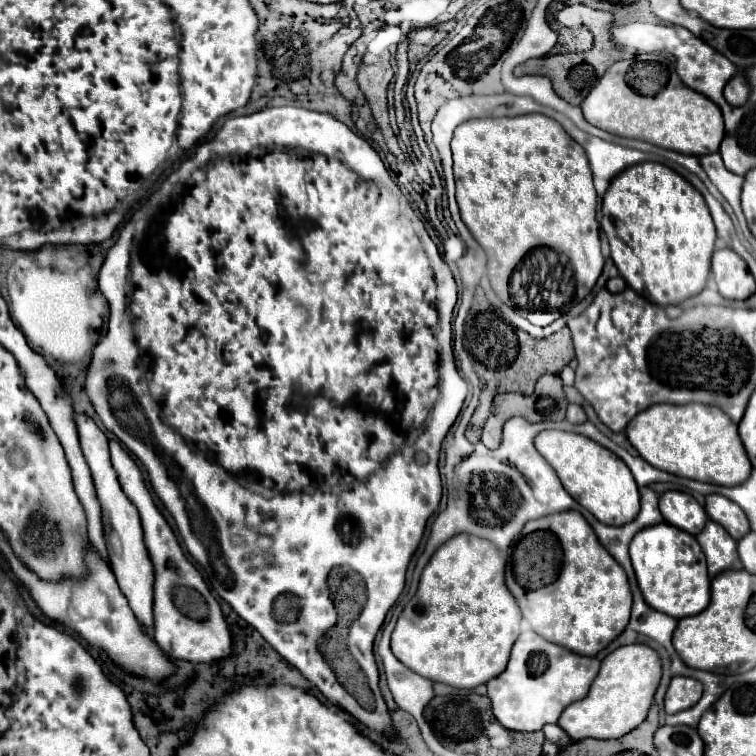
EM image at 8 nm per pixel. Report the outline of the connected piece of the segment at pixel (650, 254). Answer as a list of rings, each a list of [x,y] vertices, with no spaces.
[[[637,163],[621,171],[603,195],[603,219],[601,229],[611,243],[611,257],[627,281],[637,293],[647,293],[653,303],[675,305],[687,297],[697,295],[707,281],[711,269],[711,253],[715,243],[715,225],[709,207],[701,193],[679,173],[661,163]]]

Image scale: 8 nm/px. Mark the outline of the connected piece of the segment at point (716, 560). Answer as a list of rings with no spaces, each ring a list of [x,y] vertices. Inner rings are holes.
[[[709,519],[705,529],[697,535],[697,541],[707,557],[707,567],[711,577],[727,569],[743,569],[743,563],[739,561],[737,555],[737,543],[719,523],[713,523]]]

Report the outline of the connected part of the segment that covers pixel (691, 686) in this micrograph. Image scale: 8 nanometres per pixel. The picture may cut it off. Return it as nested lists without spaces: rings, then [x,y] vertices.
[[[673,677],[665,695],[665,711],[677,713],[681,709],[693,707],[703,693],[701,681],[693,677]]]

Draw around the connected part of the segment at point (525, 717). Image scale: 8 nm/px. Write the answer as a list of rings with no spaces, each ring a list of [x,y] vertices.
[[[531,629],[523,631],[513,645],[507,669],[487,683],[493,715],[511,731],[539,731],[547,723],[557,723],[567,705],[587,695],[599,665],[601,661],[597,657],[577,655],[543,639]]]

